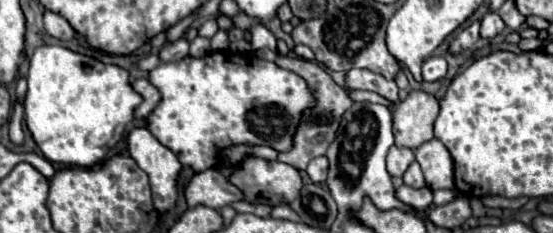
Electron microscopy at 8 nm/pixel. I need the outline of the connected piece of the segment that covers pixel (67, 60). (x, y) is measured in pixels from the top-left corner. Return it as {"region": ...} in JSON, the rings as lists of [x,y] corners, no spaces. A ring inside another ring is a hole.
{"region":[[[39,46],[31,60],[27,72],[27,94],[25,94],[25,124],[43,152],[43,156],[51,162],[73,164],[73,166],[93,166],[103,160],[109,150],[115,148],[119,138],[123,136],[127,124],[133,120],[133,110],[141,104],[141,96],[131,88],[127,70],[103,64],[95,58],[71,52],[63,46]]]}

